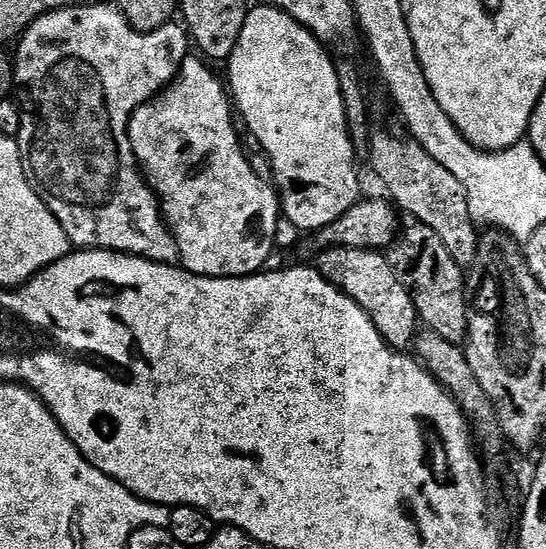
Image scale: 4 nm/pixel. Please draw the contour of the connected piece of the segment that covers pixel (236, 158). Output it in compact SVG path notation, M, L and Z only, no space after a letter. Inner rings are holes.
M189 57L180 65L180 70L175 79L148 103L143 103L132 115L132 120L128 126L130 133L130 145L136 154L136 161L140 165L140 170L145 179L148 180L148 186L156 192L156 198L160 204L160 214L164 217L169 231L172 232L174 241L178 245L180 254L180 263L185 271L195 275L205 275L211 279L237 279L243 275L255 275L265 266L264 263L271 257L272 251L276 247L274 233L278 229L278 221L282 218L282 208L273 184L264 184L258 179L258 176L251 169L249 156L240 148L242 139L235 131L234 120L234 103L230 98L229 88L225 80L220 79L208 67L209 64L200 57Z

